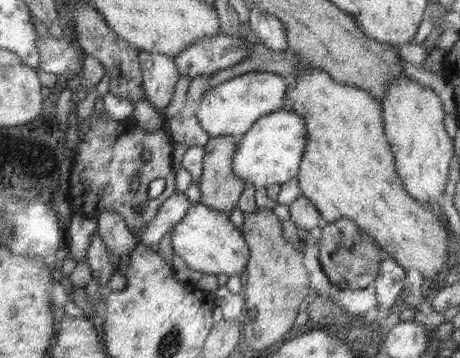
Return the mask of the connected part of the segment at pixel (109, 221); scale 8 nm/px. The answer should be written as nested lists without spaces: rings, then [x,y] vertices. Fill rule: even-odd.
[[[108,209],[99,214],[97,218],[96,230],[106,245],[107,251],[121,260],[121,257],[130,253],[136,246],[136,237],[116,211]]]

